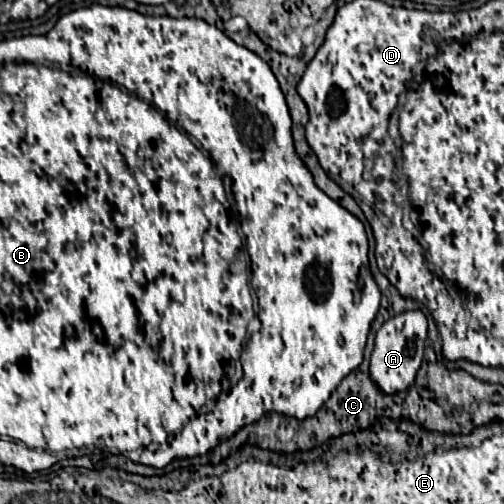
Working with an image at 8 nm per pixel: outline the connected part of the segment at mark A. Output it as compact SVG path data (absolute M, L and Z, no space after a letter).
M406 311L388 319L376 333L374 349L370 355L370 379L386 395L396 395L396 391L406 391L416 379L416 371L422 365L426 343L426 317L422 311Z

